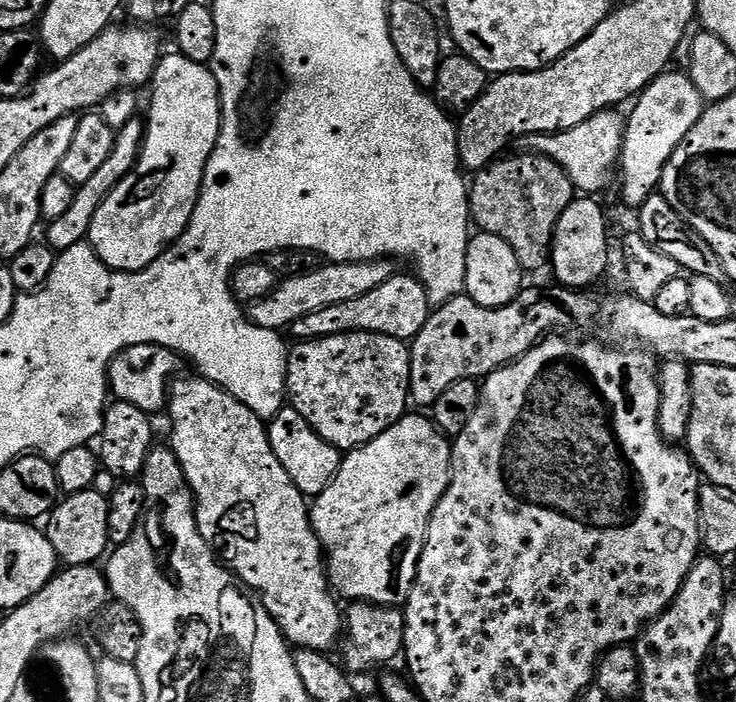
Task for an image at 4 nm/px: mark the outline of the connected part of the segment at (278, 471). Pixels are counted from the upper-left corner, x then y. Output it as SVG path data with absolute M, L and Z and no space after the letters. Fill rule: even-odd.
M195 378L196 380L180 379L173 379L170 385L171 400L166 408L166 416L172 419L172 441L170 441L170 447L182 466L184 480L188 483L188 488L194 497L196 525L202 534L202 538L205 542L212 545L213 549L218 553L219 559L231 569L237 581L245 589L255 593L259 603L264 605L264 609L272 615L274 622L280 627L280 631L283 632L284 639L288 641L289 645L296 648L313 648L315 652L327 653L329 650L332 650L328 648L335 646L336 639L338 639L337 644L341 639L342 633L346 628L346 620L342 615L342 608L336 605L337 597L334 595L332 585L328 582L324 545L320 543L318 534L312 525L309 501L298 490L298 486L294 486L294 482L290 482L290 474L286 474L286 470L282 470L282 462L278 462L278 458L274 458L265 421L252 413L246 406L242 406L242 402L235 400L229 392L224 392L217 384L212 384L209 380L203 378Z

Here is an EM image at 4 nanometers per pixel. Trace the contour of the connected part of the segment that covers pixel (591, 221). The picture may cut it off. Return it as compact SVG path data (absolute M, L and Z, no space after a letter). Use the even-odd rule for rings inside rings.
M576 198L558 218L556 233L552 239L550 268L556 271L561 285L573 290L588 287L608 268L608 220L604 208L596 198Z

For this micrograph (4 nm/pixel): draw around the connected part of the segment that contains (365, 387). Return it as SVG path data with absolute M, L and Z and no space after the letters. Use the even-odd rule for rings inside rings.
M347 332L321 340L301 340L291 345L288 354L287 403L313 430L335 448L351 450L378 438L394 422L398 422L410 408L410 348L398 338L369 332Z

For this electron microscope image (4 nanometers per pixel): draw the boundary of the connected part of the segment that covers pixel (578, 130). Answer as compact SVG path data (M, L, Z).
M609 110L594 114L582 126L574 126L574 130L565 132L553 132L547 136L523 136L518 141L521 149L538 156L548 156L572 179L573 189L582 191L584 194L600 194L608 184L613 170L617 167L620 158L620 147L623 145L625 129L625 117L619 116L619 111Z

